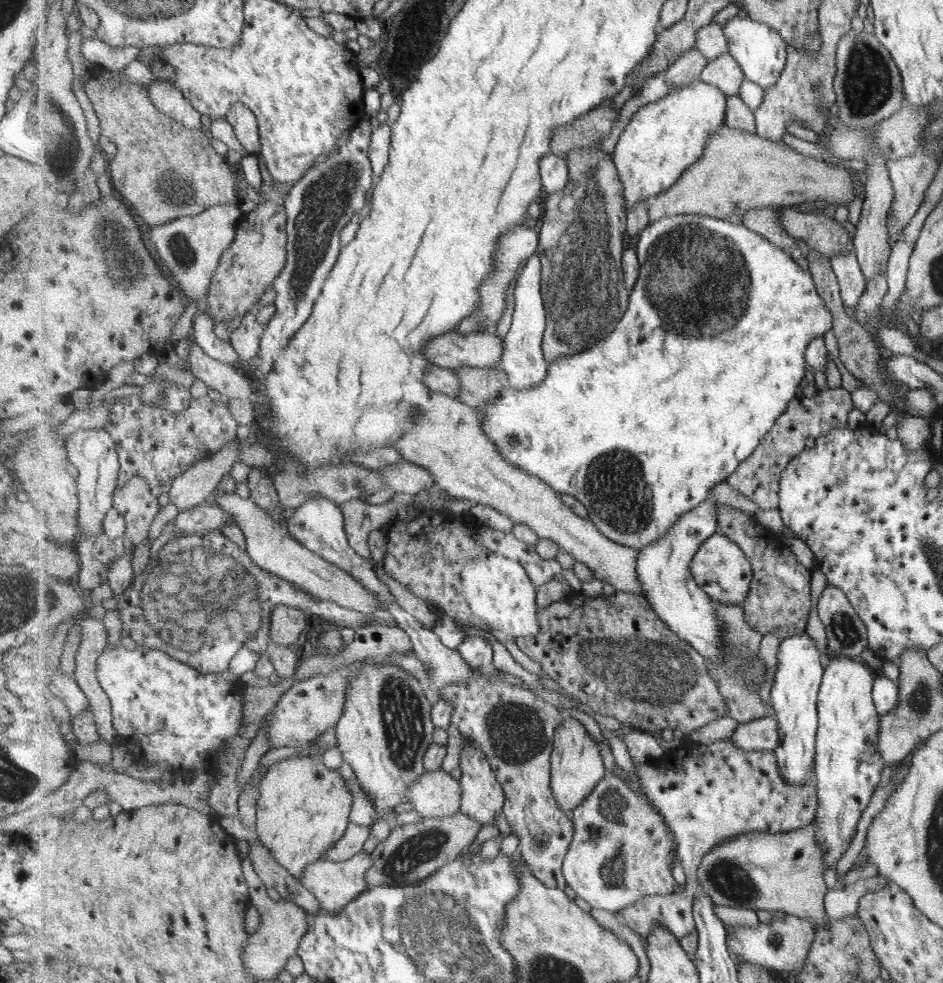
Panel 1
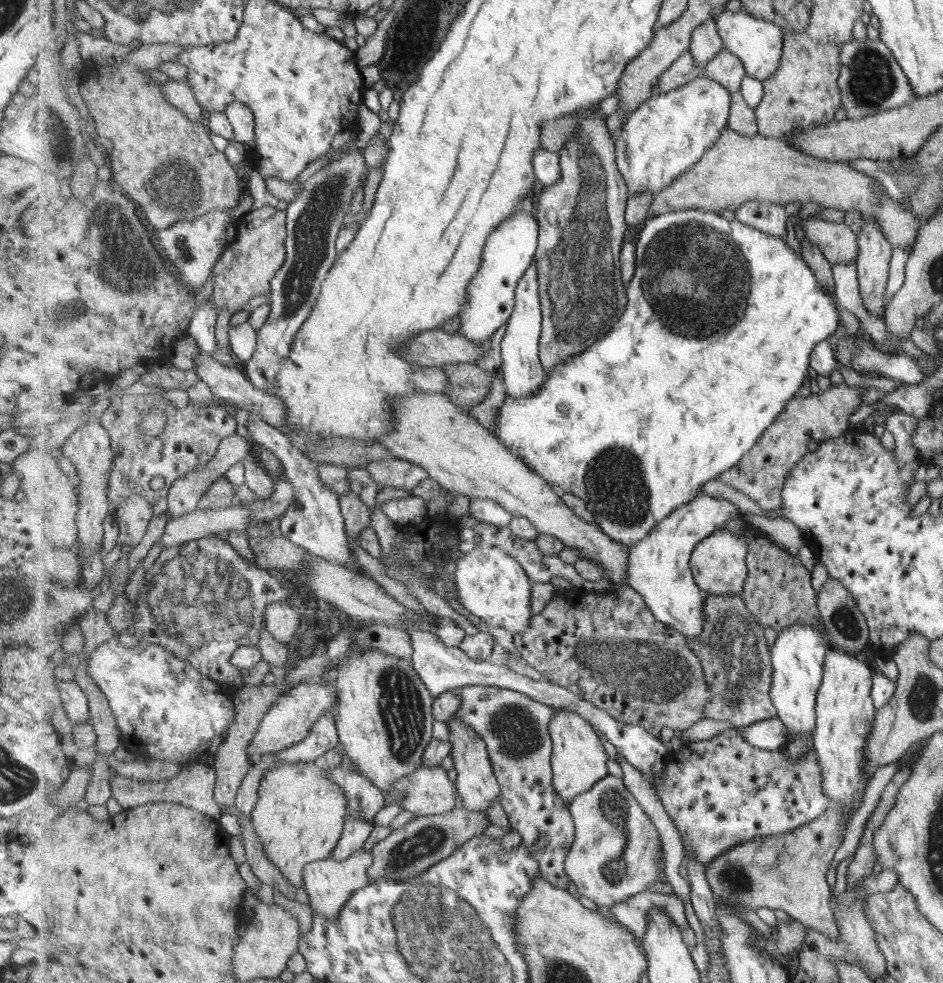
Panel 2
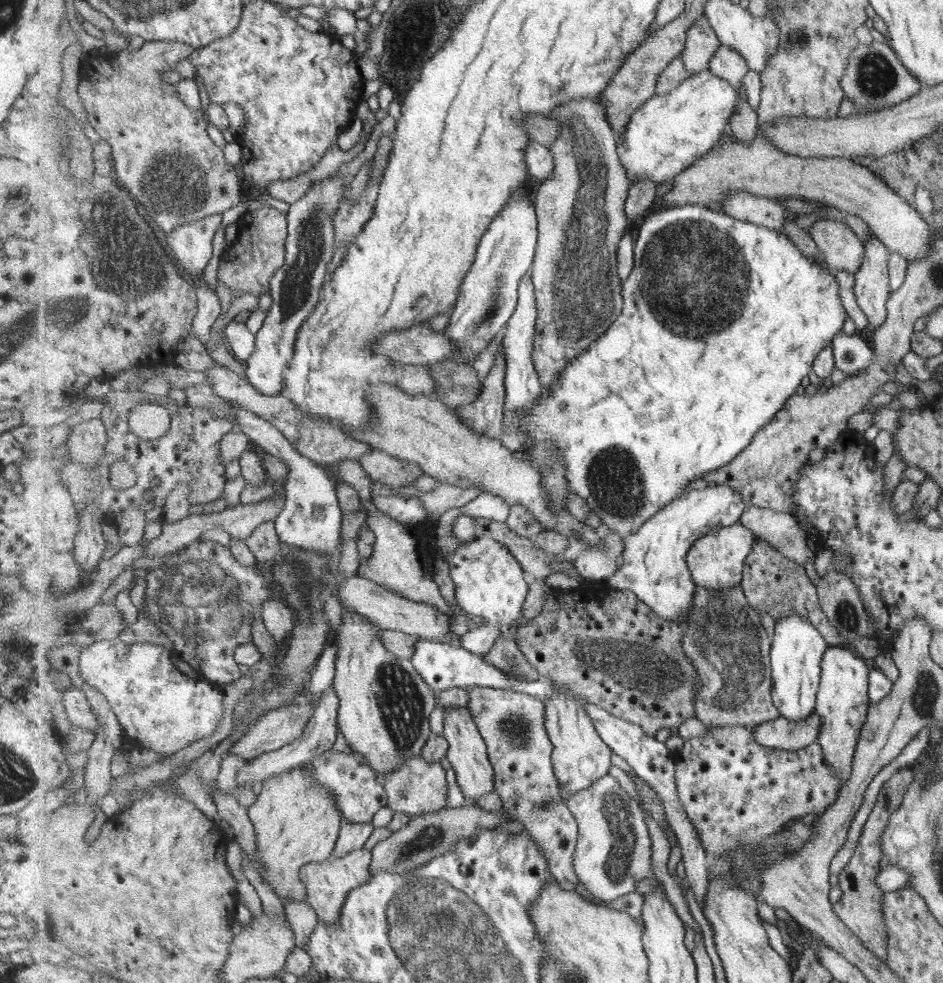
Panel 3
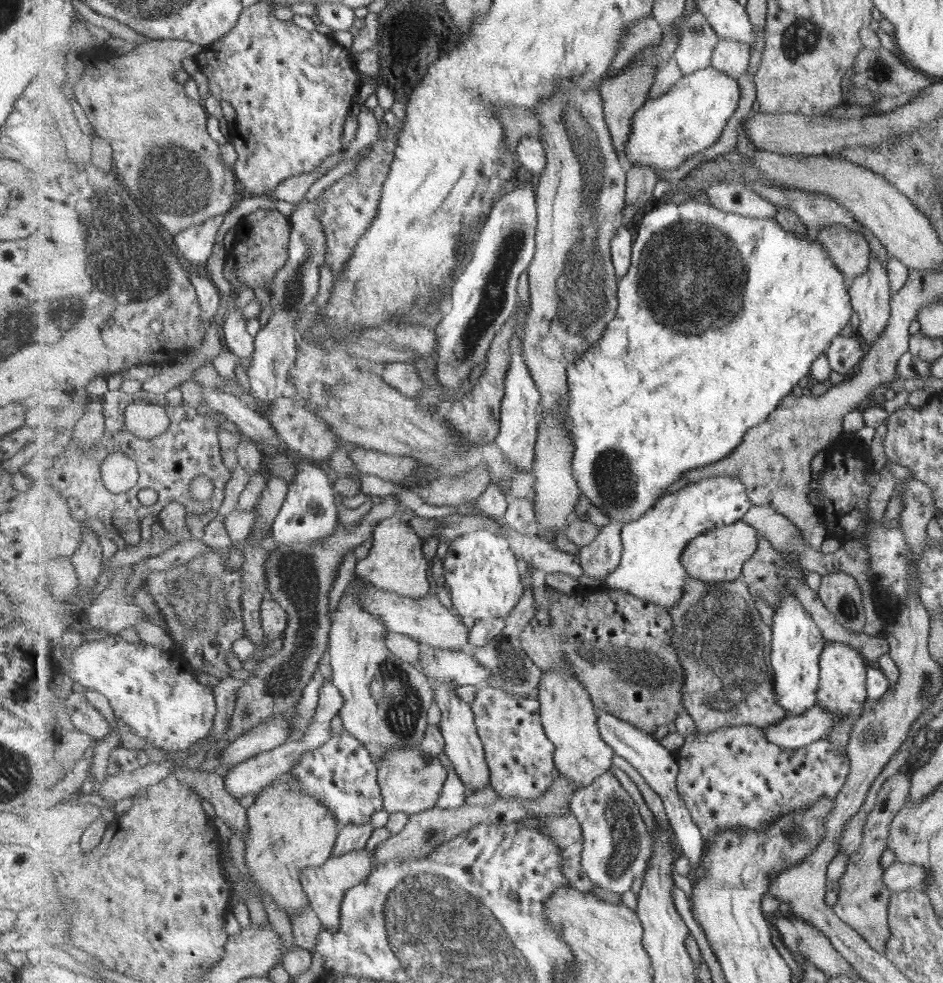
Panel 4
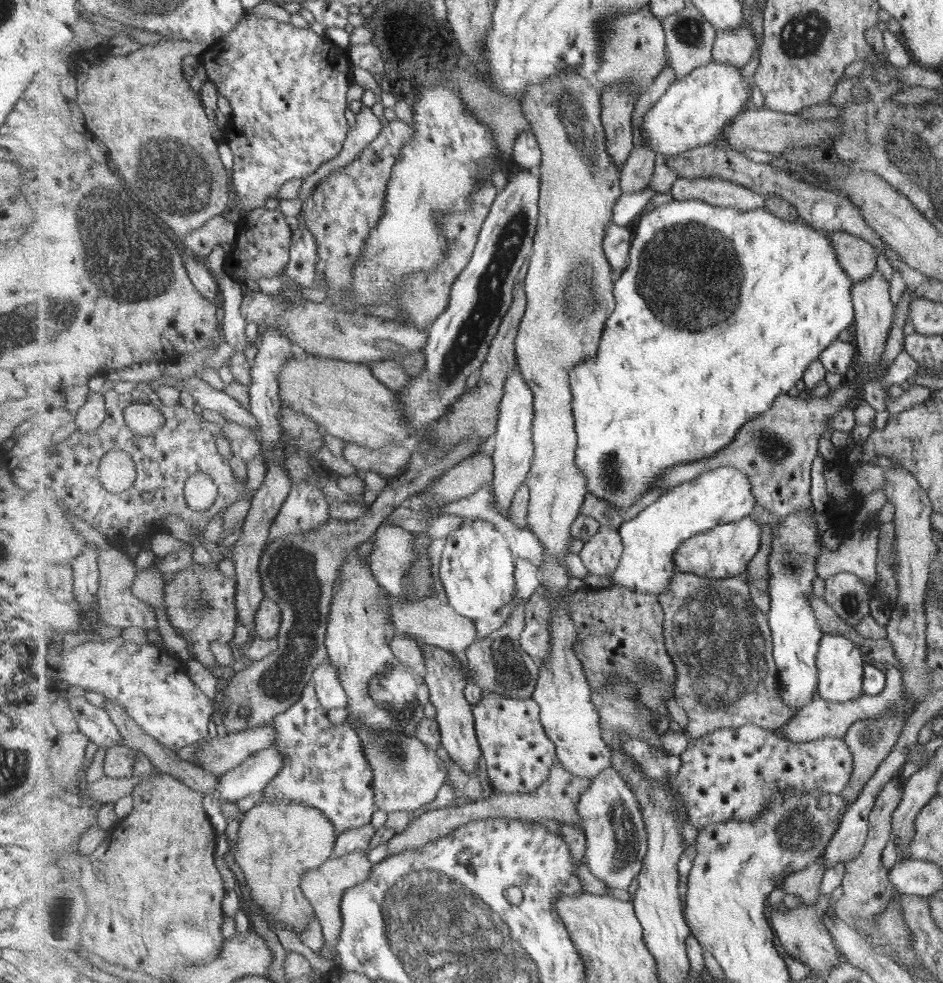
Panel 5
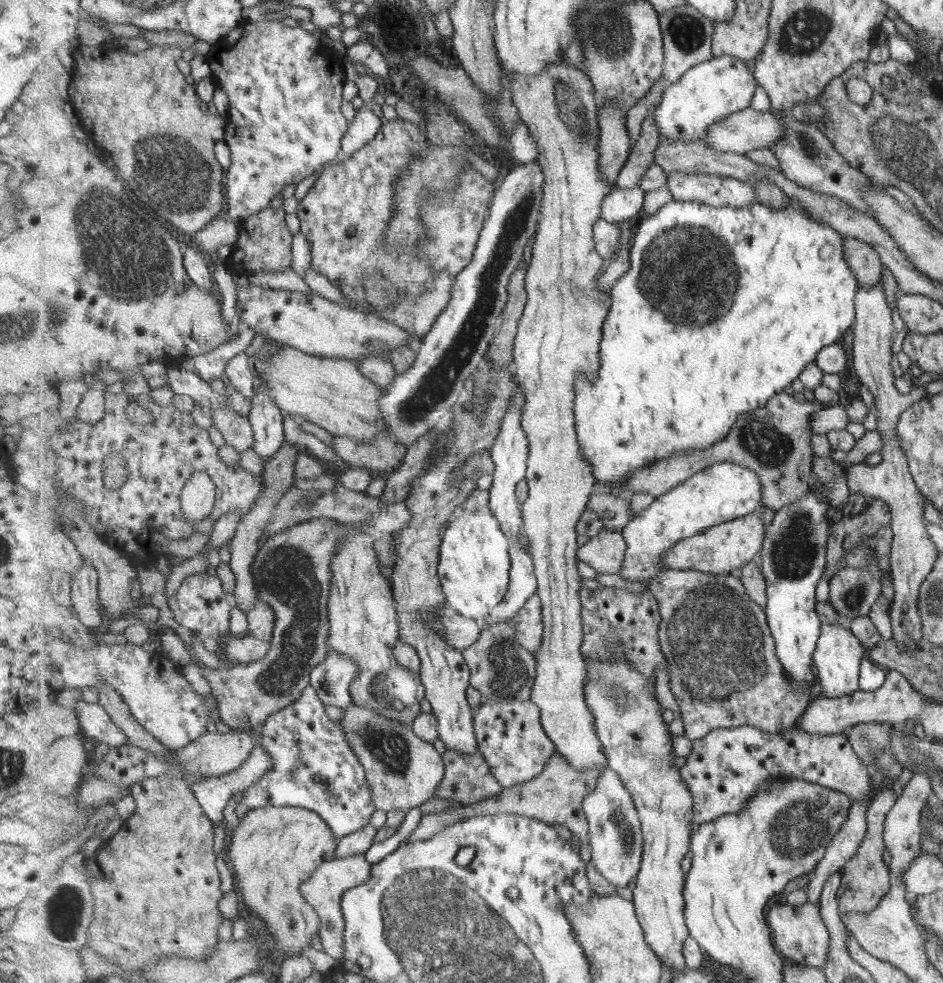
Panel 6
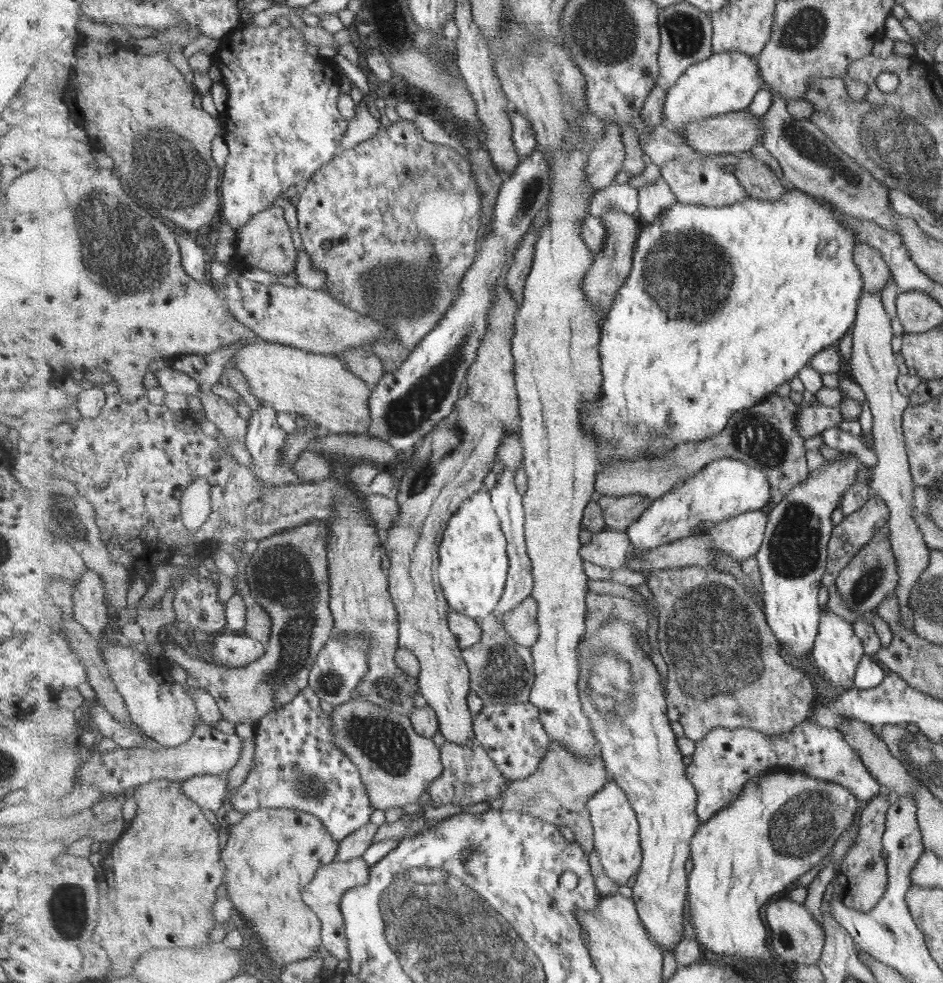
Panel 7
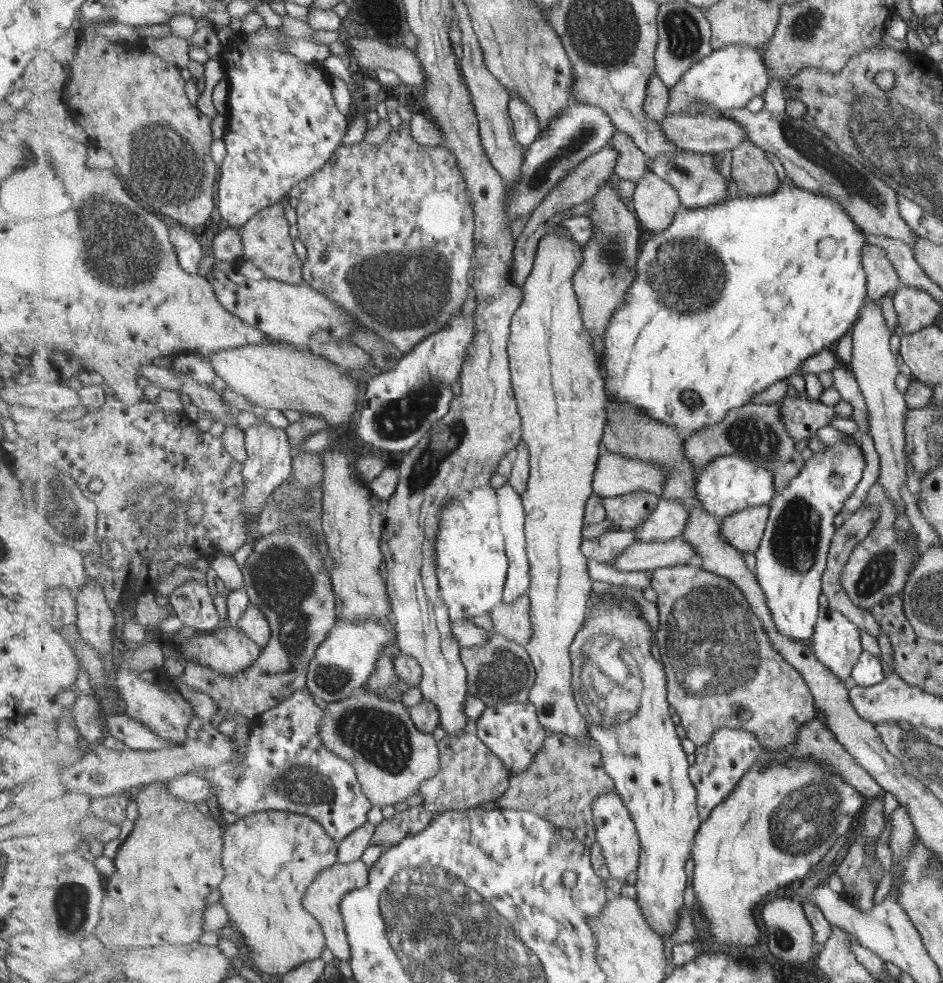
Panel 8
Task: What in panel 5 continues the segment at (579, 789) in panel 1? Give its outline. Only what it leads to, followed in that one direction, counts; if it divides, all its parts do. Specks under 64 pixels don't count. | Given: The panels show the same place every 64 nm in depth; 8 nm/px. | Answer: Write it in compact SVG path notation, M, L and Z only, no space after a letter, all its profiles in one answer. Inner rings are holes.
M560 72L558 76L550 78L550 80L545 80L544 84L530 84L528 91L522 100L520 100L525 116L531 121L533 132L538 138L543 158L538 169L541 184L540 184L540 220L538 221L538 229L536 237L534 238L534 251L532 256L529 258L529 263L527 266L528 273L526 276L525 290L528 296L528 305L526 308L525 316L522 318L520 329L518 332L518 337L516 340L516 355L517 364L519 368L524 372L525 380L529 383L533 394L535 394L535 419L533 419L533 440L535 443L535 450L533 461L531 462L531 471L528 476L528 487L530 488L530 503L528 512L528 523L529 532L532 532L537 540L542 543L545 548L544 559L545 562L539 567L539 575L541 577L541 584L548 588L548 597L550 598L550 608L551 613L554 614L552 618L552 655L548 658L547 662L544 662L540 667L540 676L537 683L536 689L532 698L540 703L540 719L542 720L544 729L548 734L548 737L556 743L556 753L558 762L560 762L565 770L572 772L573 774L585 778L595 778L599 776L604 770L607 770L612 766L612 756L613 750L608 745L602 734L602 724L600 723L601 717L598 708L595 708L595 704L591 703L591 692L592 687L589 684L588 676L585 675L585 667L580 658L574 651L574 642L576 641L577 629L576 622L572 619L572 604L568 602L567 586L569 586L569 572L567 568L563 565L559 565L559 557L565 556L569 552L569 542L573 538L573 526L577 517L581 515L581 507L584 505L585 497L587 497L588 492L588 478L582 474L581 468L577 467L577 449L578 449L578 435L575 428L575 419L573 413L573 390L571 381L571 372L576 368L577 365L583 364L583 362L589 359L597 359L597 353L599 350L599 344L601 342L606 322L611 318L613 311L616 309L616 295L614 294L615 279L614 270L612 263L609 262L607 258L604 238L606 235L607 227L614 223L614 206L617 201L623 195L621 188L622 179L622 169L620 166L616 165L616 162L612 159L612 156L608 151L607 144L607 133L604 122L602 121L602 93L587 81L587 78L577 74L576 72Z

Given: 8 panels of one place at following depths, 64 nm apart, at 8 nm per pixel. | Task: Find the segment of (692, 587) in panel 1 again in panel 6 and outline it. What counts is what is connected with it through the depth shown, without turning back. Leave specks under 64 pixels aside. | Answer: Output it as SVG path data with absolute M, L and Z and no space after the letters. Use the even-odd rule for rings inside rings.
M736 463L715 464L672 488L633 517L621 530L627 541L626 557L619 572L631 582L643 582L646 588L665 569L664 554L681 539L692 538L698 533L712 529L763 507L763 486L760 475Z

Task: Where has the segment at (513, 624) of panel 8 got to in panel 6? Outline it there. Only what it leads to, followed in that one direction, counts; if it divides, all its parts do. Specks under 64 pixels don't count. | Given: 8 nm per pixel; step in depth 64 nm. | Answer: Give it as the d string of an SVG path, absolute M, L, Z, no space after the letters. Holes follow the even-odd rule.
M535 593L518 612L516 639L534 656L544 641L543 603L539 593Z

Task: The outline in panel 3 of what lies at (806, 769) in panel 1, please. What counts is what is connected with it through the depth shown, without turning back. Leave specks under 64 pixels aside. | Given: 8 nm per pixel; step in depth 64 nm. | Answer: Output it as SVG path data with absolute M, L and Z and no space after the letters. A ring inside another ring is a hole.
M790 614L777 620L772 642L772 698L783 717L799 722L816 712L822 679L822 662L829 647L828 639L808 619Z

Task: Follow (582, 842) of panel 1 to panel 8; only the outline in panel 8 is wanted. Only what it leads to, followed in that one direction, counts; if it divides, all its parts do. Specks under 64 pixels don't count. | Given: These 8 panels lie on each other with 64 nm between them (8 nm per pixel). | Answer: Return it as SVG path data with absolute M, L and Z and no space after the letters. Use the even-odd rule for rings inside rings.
M618 790L609 791L597 798L593 812L597 841L603 847L610 874L625 882L631 872L638 871L640 865L642 844L636 822Z

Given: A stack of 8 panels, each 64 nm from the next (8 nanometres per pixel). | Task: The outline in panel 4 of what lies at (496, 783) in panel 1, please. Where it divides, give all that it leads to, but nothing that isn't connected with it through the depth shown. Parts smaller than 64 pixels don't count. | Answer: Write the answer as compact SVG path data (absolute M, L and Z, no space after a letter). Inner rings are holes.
M432 682L436 691L436 703L441 710L440 729L442 730L446 747L444 754L454 765L454 770L459 776L466 791L485 789L491 785L491 771L486 759L485 744L478 733L476 725L476 714L473 712L469 702L461 700L456 694L456 688L461 687L460 683Z

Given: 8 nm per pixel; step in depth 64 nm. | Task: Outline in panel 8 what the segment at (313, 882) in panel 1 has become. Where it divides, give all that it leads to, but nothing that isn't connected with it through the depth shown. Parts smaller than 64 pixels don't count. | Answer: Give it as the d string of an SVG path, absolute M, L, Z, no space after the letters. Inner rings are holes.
M362 860L341 864L337 862L330 866L305 893L305 907L320 922L324 934L328 938L328 949L339 961L348 961L351 958L352 948L349 945L344 916L342 914L342 902L353 890L361 889L369 884L370 866Z

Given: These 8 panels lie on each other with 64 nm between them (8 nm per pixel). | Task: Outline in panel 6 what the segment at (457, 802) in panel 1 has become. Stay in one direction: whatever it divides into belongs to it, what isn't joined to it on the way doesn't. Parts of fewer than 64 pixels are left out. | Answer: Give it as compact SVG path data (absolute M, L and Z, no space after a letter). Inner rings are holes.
M350 704L343 710L344 717L339 724L367 770L372 799L379 810L408 811L437 796L438 788L444 782L446 764L433 743L419 738L412 726L387 718L372 708Z

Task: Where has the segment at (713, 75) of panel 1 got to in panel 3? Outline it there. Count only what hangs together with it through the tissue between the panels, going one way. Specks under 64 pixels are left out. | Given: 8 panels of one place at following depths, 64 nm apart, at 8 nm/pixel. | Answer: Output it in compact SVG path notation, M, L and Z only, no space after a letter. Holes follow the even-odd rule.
M723 44L715 52L709 69L719 78L731 82L736 90L741 88L745 75L750 71L745 56L741 55L741 52L735 51L733 47L727 47L727 45Z

